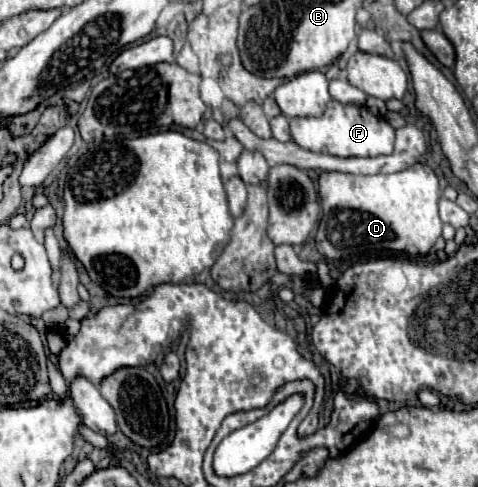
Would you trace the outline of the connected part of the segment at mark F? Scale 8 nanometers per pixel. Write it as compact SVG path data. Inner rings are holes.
M337 100L327 104L327 110L319 118L293 118L291 124L291 138L303 150L317 152L317 154L331 154L339 158L367 158L379 154L391 154L395 142L395 130L385 122L385 118L371 114L365 106L347 106Z

